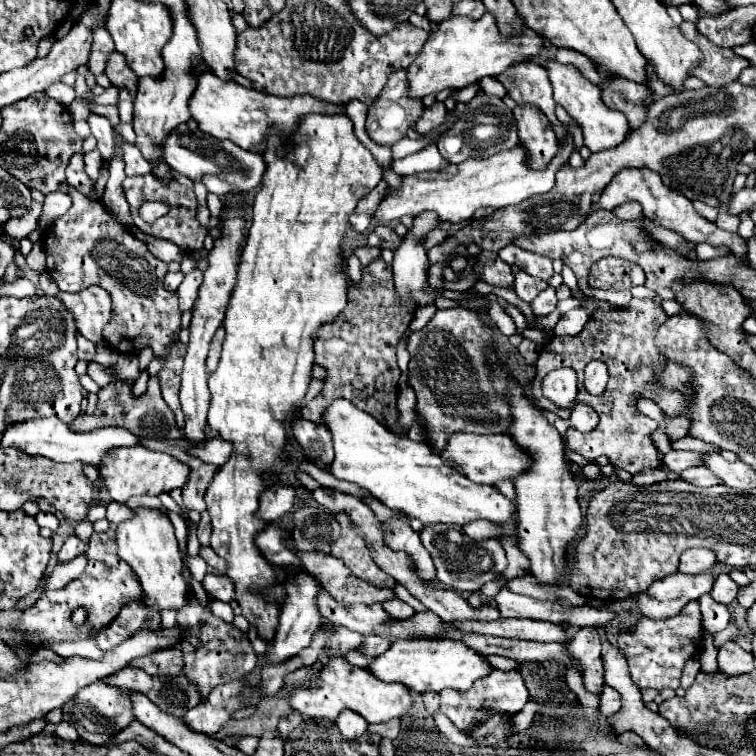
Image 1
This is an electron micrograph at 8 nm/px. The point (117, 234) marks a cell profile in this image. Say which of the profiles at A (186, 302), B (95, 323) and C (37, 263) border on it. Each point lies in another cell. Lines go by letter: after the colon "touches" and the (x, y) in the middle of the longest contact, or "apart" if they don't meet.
A: touches (178, 302)
B: touches (110, 299)
C: touches (45, 255)

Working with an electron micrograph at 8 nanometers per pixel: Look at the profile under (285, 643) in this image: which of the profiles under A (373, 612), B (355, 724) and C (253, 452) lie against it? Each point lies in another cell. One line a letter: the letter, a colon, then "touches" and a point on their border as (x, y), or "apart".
A: touches (317, 604)
B: apart
C: touches (277, 624)

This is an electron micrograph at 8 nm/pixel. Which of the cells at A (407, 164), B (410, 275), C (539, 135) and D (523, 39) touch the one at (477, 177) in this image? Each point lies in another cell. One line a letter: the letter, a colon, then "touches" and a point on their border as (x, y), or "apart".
A: touches (424, 171)
B: touches (428, 212)
C: touches (548, 162)
D: apart

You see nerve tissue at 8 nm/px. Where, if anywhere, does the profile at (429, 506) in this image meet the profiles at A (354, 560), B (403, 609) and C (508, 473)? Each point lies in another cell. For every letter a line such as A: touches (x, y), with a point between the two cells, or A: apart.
A: apart
B: apart
C: touches (463, 473)

